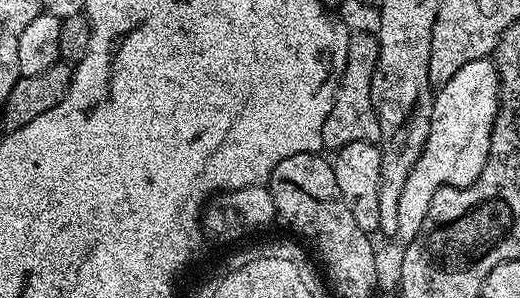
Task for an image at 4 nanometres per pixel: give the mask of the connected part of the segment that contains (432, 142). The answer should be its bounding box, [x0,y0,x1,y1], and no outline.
[396,57,501,244]

